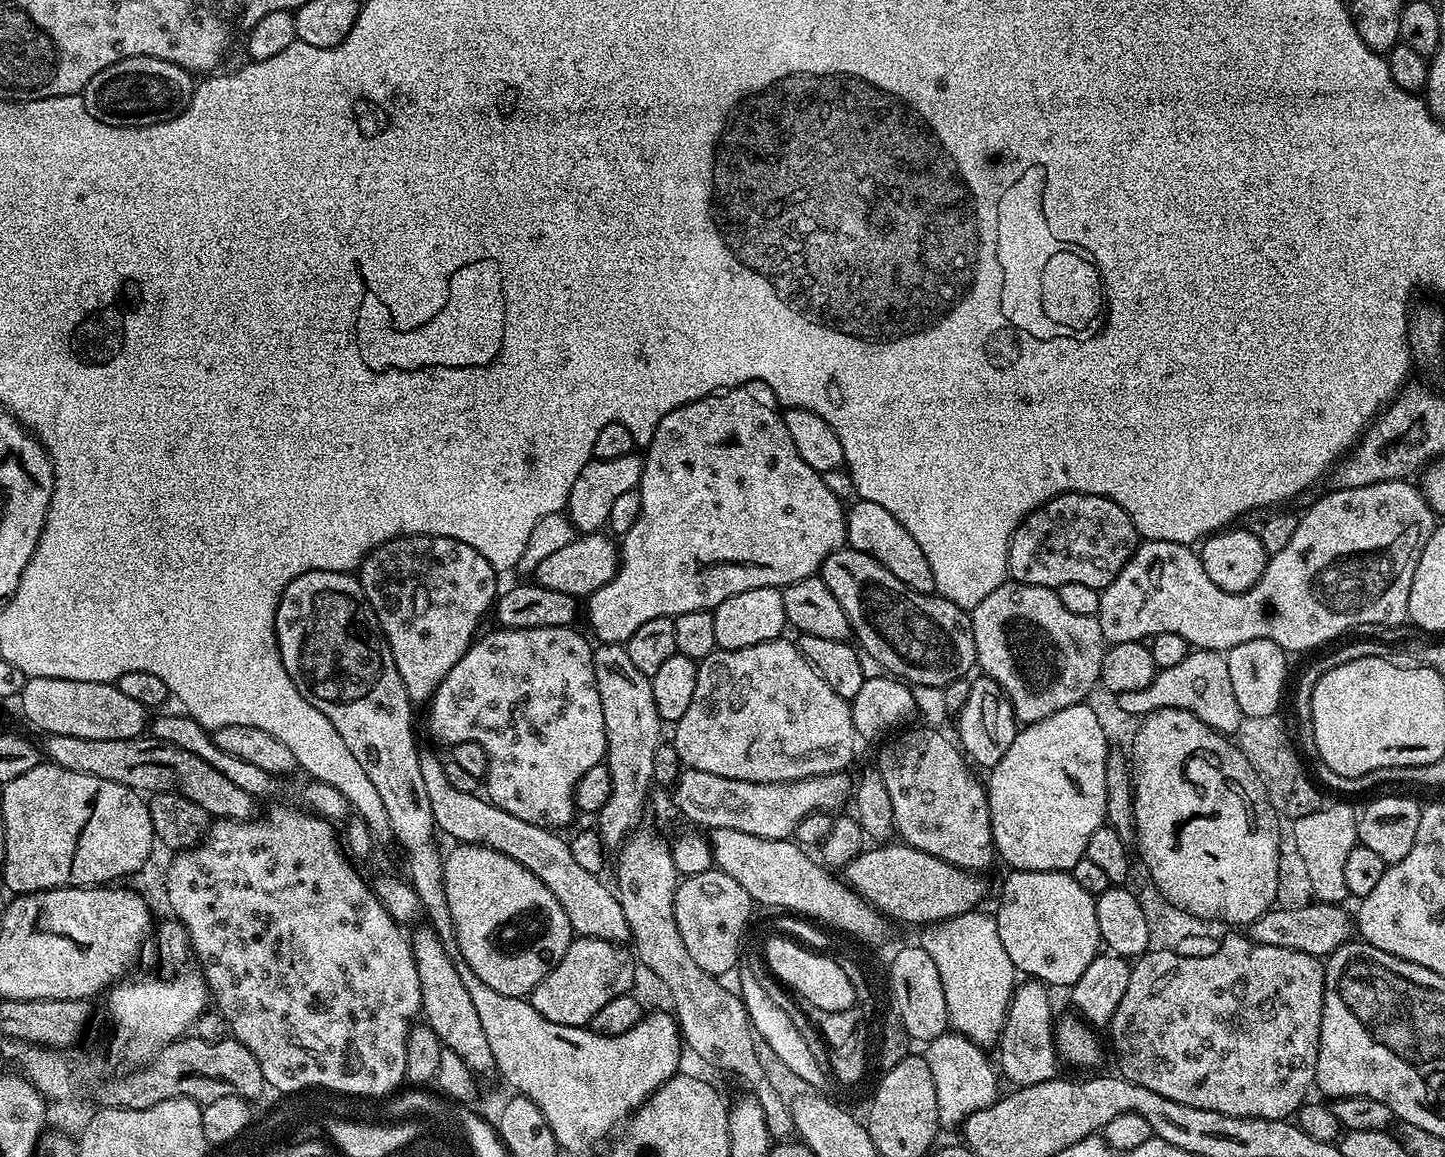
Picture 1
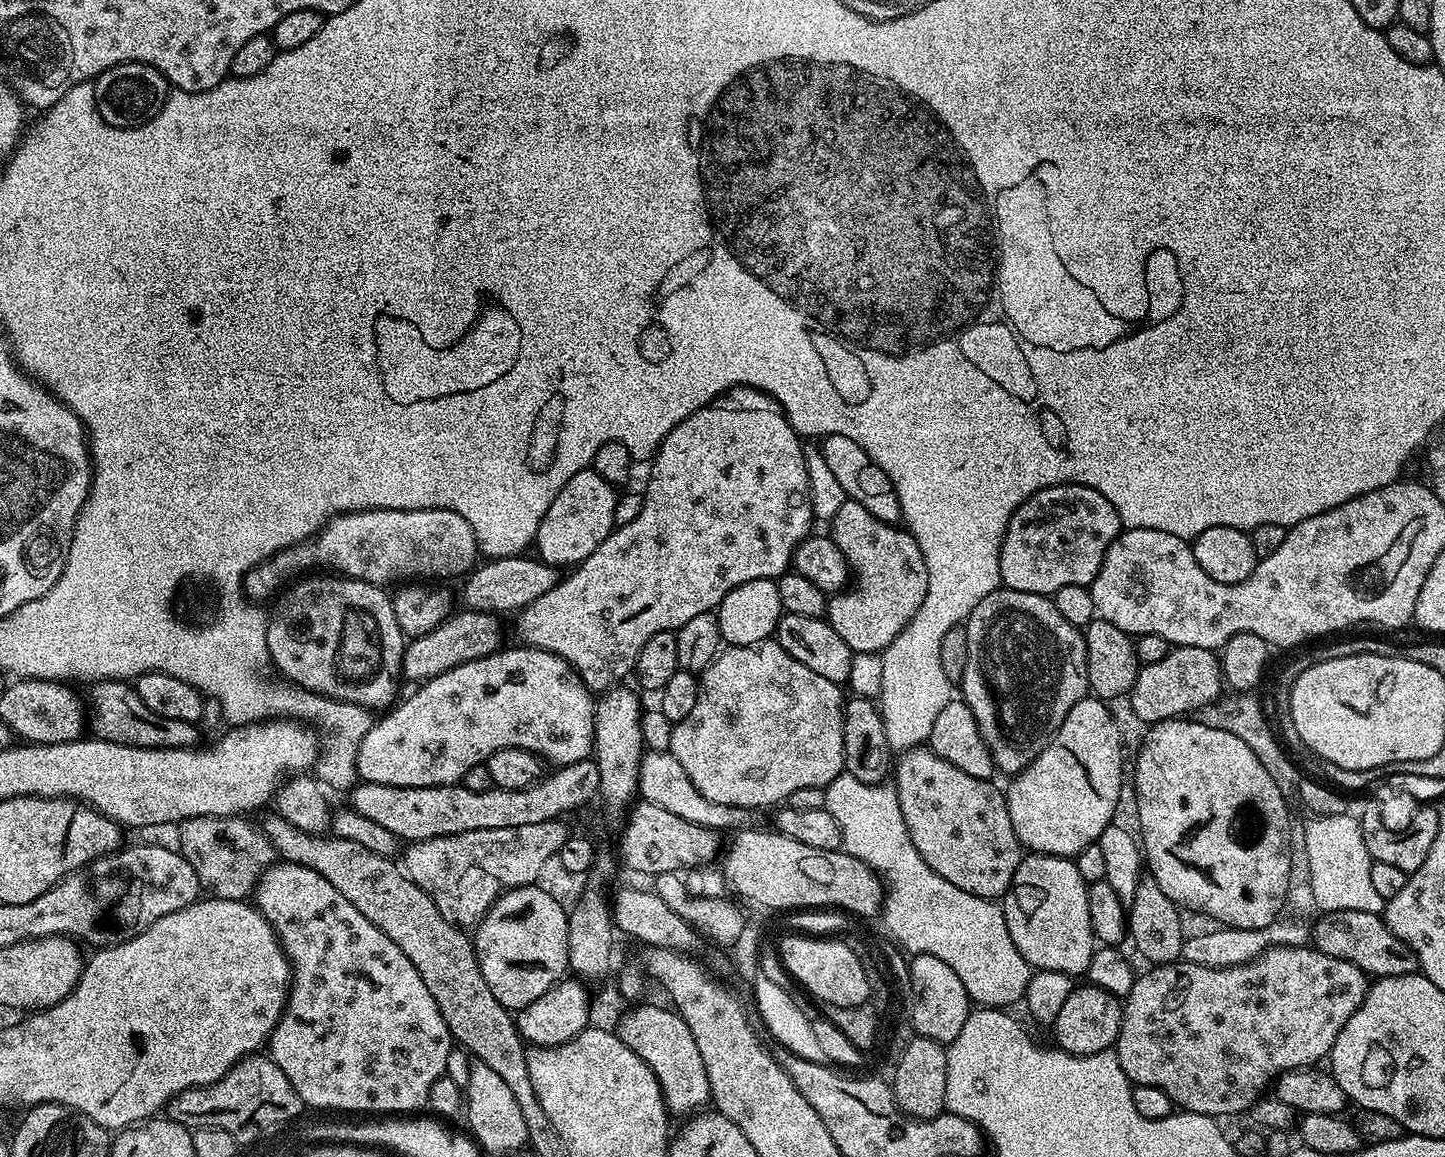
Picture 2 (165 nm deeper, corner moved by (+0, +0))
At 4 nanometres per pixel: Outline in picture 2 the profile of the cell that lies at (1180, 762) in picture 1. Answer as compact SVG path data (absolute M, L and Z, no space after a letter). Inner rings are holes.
M1173 718L1151 725L1145 731L1136 756L1136 804L1134 810L1140 816L1139 839L1142 841L1142 855L1146 861L1147 871L1162 886L1162 894L1170 898L1176 907L1189 912L1210 914L1225 928L1265 928L1274 923L1285 910L1288 899L1287 884L1290 878L1291 854L1289 836L1294 823L1288 817L1289 801L1278 790L1277 783L1270 778L1269 772L1262 766L1254 751L1246 742L1232 733L1202 725L1195 718Z

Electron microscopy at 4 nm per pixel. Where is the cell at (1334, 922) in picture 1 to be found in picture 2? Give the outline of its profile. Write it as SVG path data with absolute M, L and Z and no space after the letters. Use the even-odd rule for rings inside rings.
M1338 910L1325 912L1319 918L1321 920L1317 922L1316 928L1314 924L1311 929L1310 940L1322 954L1354 962L1354 966L1358 966L1372 978L1401 976L1417 971L1415 954L1406 946L1406 942L1402 942L1386 926L1383 915L1362 910Z

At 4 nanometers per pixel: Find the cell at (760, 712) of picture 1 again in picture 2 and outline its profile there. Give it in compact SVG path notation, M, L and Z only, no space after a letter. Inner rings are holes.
M769 638L741 648L725 647L716 657L716 661L699 677L699 682L698 702L694 702L694 710L690 710L690 714L686 714L686 718L682 718L672 726L670 751L674 758L678 758L678 762L682 762L682 770L686 770L690 782L694 782L694 786L698 786L698 794L702 794L702 798L710 798L710 802L722 802L722 806L749 810L768 808L771 804L780 806L787 801L790 794L794 794L794 790L803 790L805 786L818 786L825 789L834 778L838 778L844 772L844 706L846 696L840 693L843 692L841 685L830 682L827 678L822 678L822 674L814 674L814 670L802 666L802 662L798 662L798 658L790 658L790 654L786 654L786 650L782 650L782 646L777 644L775 639Z

